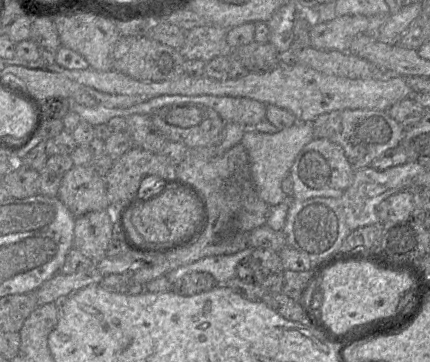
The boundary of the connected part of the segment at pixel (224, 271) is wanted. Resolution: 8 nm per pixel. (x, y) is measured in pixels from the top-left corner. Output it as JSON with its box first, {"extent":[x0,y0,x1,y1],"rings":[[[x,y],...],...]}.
{"extent":[165,247,254,290],"rings":[[[246,247],[234,254],[208,256],[180,266],[165,275],[170,283],[170,290],[171,284],[190,272],[210,273],[218,284],[224,284],[229,279],[236,277],[238,263],[244,258],[250,257],[254,249],[252,247]]]}

